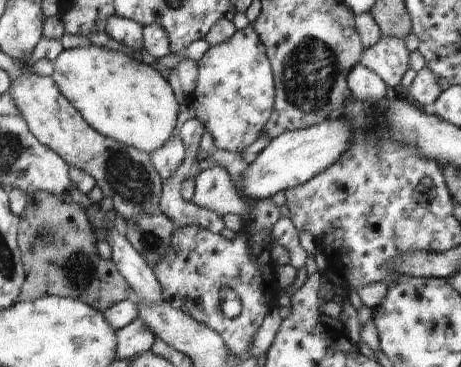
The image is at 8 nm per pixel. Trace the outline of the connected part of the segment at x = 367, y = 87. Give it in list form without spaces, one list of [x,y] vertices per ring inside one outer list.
[[[361,63],[356,64],[347,77],[347,84],[352,97],[363,101],[374,101],[391,96],[388,87],[382,78],[371,69],[364,67]]]

